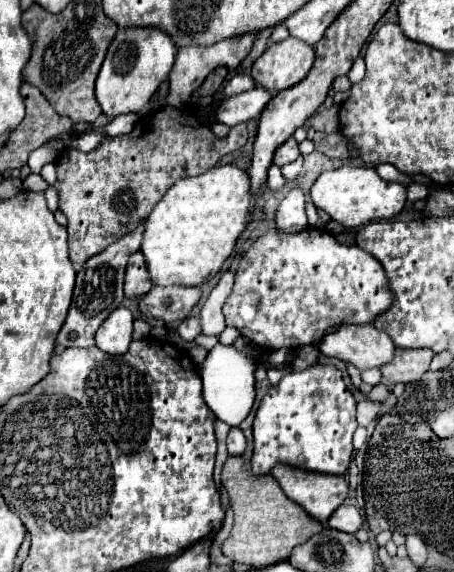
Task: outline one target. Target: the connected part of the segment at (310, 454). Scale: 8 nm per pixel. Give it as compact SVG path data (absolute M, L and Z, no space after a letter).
M315 365L299 373L285 375L263 397L253 421L253 473L269 473L277 463L291 467L345 475L353 451L355 397L347 389L343 375L333 365Z

